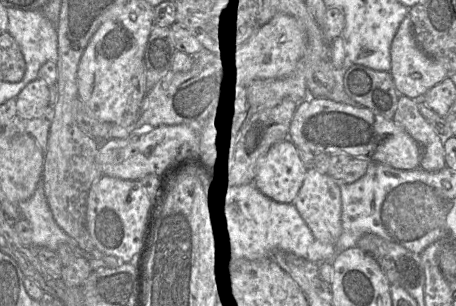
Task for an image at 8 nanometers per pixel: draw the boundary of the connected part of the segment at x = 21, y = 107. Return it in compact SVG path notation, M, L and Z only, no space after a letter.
M37 78L28 83L16 97L17 115L25 119L40 116L49 106L49 86Z

